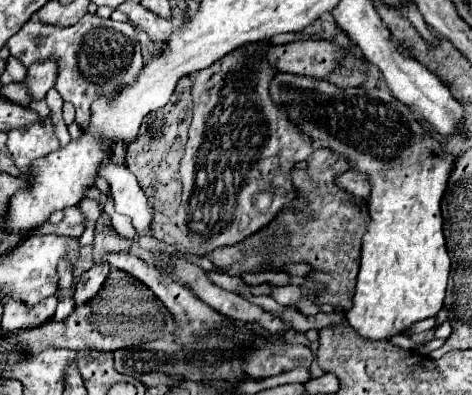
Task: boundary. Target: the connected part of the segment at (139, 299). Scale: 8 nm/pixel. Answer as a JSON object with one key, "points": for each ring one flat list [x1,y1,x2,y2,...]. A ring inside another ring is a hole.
{"points":[[112,268,100,292,90,302,76,306,66,320,52,320,48,324,42,324,40,328,18,332,18,338,28,344,30,354,36,354,36,350,42,350,46,346,62,346,70,350,96,348,104,352,114,352,118,348,134,346,138,342,158,340,164,334,174,334,176,328,178,326,174,318,170,318,170,312,166,310,166,306,162,306,162,302,158,302,158,298,154,298,150,288,134,282,134,278,124,270]]}

